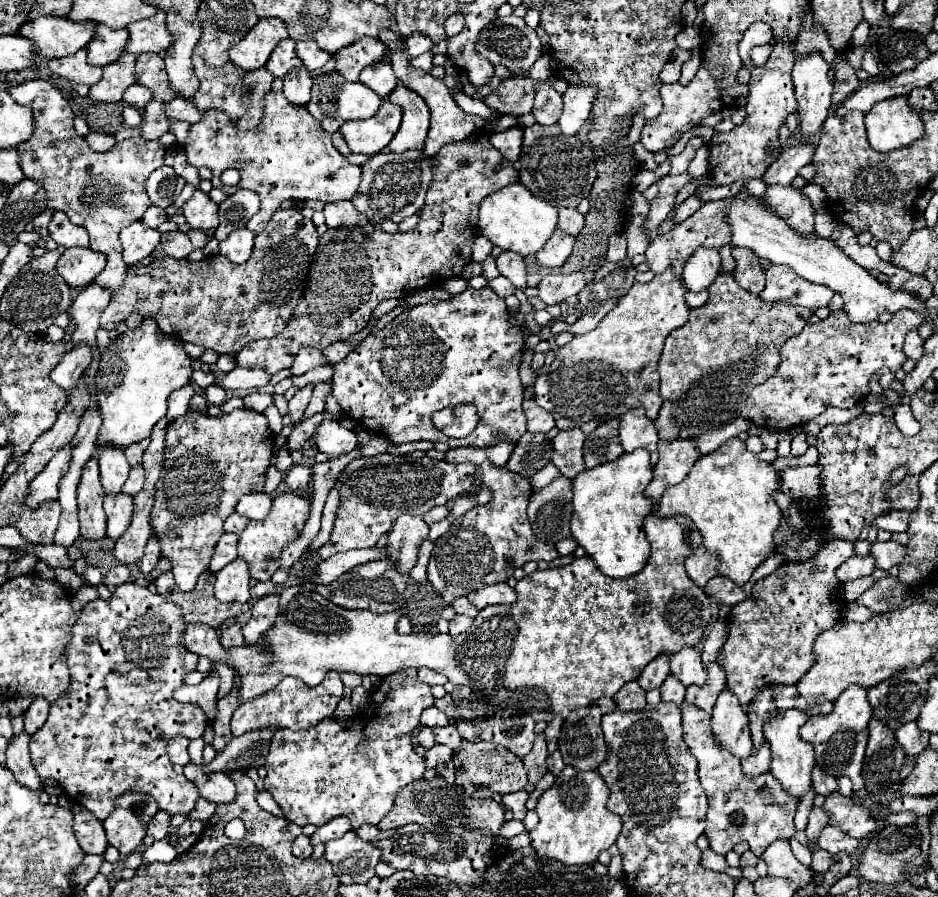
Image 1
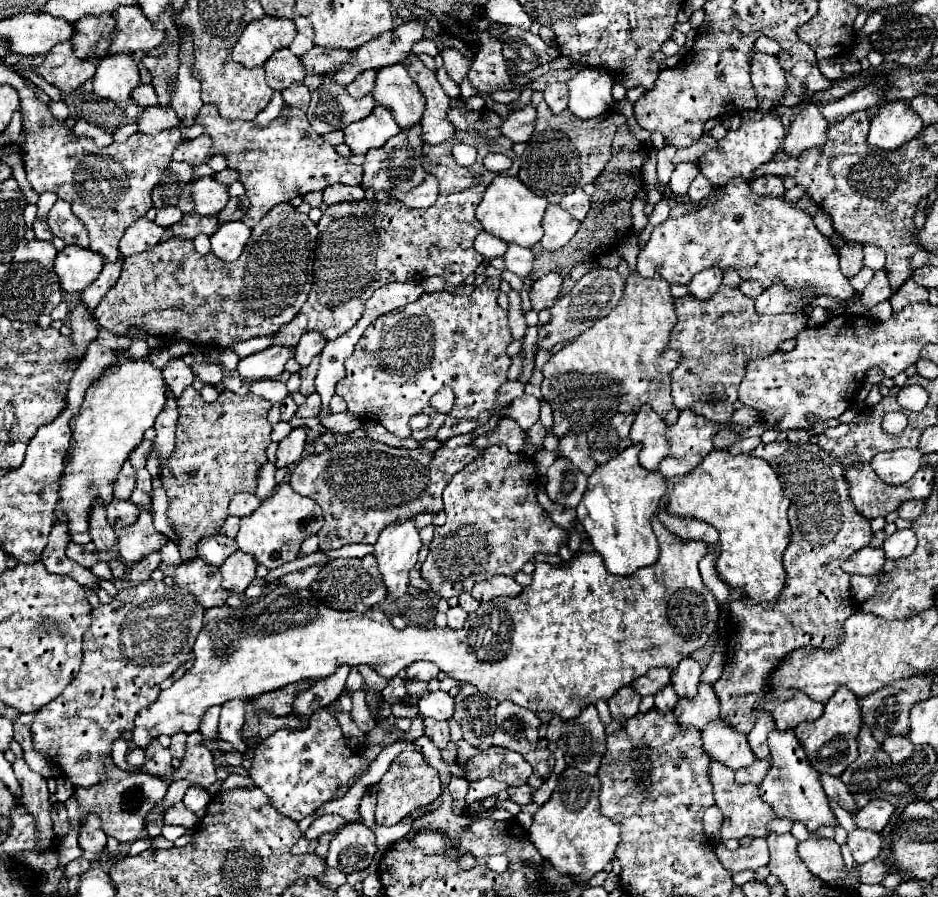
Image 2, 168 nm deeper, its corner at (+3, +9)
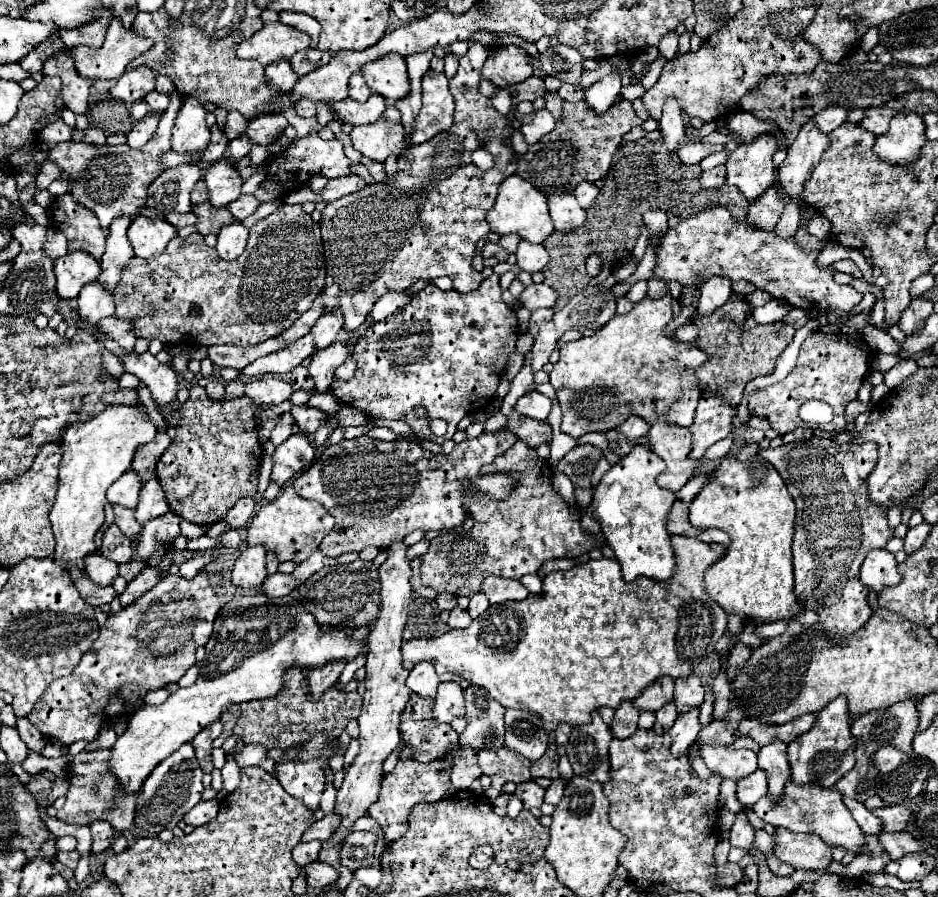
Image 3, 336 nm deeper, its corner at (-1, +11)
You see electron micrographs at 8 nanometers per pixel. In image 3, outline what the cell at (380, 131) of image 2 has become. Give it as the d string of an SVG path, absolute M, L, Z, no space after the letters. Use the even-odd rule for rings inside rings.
M387 106L377 122L355 126L351 130L353 148L375 162L385 162L387 156L399 156L403 136L405 134L401 126L401 114L393 106Z

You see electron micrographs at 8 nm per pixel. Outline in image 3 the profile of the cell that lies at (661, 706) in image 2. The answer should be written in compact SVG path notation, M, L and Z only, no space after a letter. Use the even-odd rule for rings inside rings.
M673 700L667 702L667 706L663 706L663 710L659 710L659 714L655 714L655 716L657 716L657 720L655 720L653 730L655 730L655 732L667 732L667 730L673 726L675 718L677 718L675 702L673 702Z

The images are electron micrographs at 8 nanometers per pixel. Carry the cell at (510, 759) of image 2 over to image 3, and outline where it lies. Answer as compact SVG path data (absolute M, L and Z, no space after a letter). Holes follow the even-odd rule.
M505 746L499 750L479 750L477 762L485 776L501 776L503 780L515 784L531 780L531 772L529 772L531 762Z

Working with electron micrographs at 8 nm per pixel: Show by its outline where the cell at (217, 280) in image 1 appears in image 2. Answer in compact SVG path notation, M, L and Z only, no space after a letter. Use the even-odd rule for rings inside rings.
M277 204L269 210L261 222L251 230L251 236L243 248L243 254L235 262L223 262L213 252L201 256L193 248L193 240L171 238L157 244L153 250L129 256L123 264L121 278L103 296L93 310L99 324L115 336L135 336L137 330L151 336L167 336L169 340L189 340L193 344L205 344L211 348L231 348L237 342L275 334L281 326L289 324L313 286L313 258L315 258L317 226L307 214L301 214L291 204Z

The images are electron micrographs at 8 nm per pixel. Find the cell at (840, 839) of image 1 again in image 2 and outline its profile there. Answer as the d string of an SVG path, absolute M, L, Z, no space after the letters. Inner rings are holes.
M855 828L849 834L849 848L853 852L855 862L865 864L865 862L869 862L869 860L873 860L873 858L877 858L881 854L883 838L879 834L875 834L875 832Z

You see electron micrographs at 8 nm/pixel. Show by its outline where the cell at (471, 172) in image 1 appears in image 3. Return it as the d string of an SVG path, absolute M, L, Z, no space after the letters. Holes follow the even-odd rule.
M469 42L469 50L459 58L459 70L455 78L449 80L449 90L455 98L455 122L451 130L437 134L425 144L411 146L399 156L399 172L385 182L377 182L365 186L363 190L343 196L339 200L329 202L321 212L321 236L325 248L325 266L327 266L327 282L323 288L323 304L325 314L341 310L343 312L343 330L355 332L367 318L371 306L389 290L405 290L417 280L431 280L437 276L449 276L453 280L453 288L457 292L473 292L483 282L481 272L473 272L471 260L475 256L477 242L487 236L489 224L485 214L495 204L497 186L511 174L515 174L519 158L513 154L511 134L513 128L507 126L507 118L501 116L489 98L479 94L479 70L487 60L489 52L481 42ZM471 128L485 128L493 134L489 142L481 142L475 138ZM477 148L485 148L493 154L495 166L487 172L481 172L473 162L471 154Z

